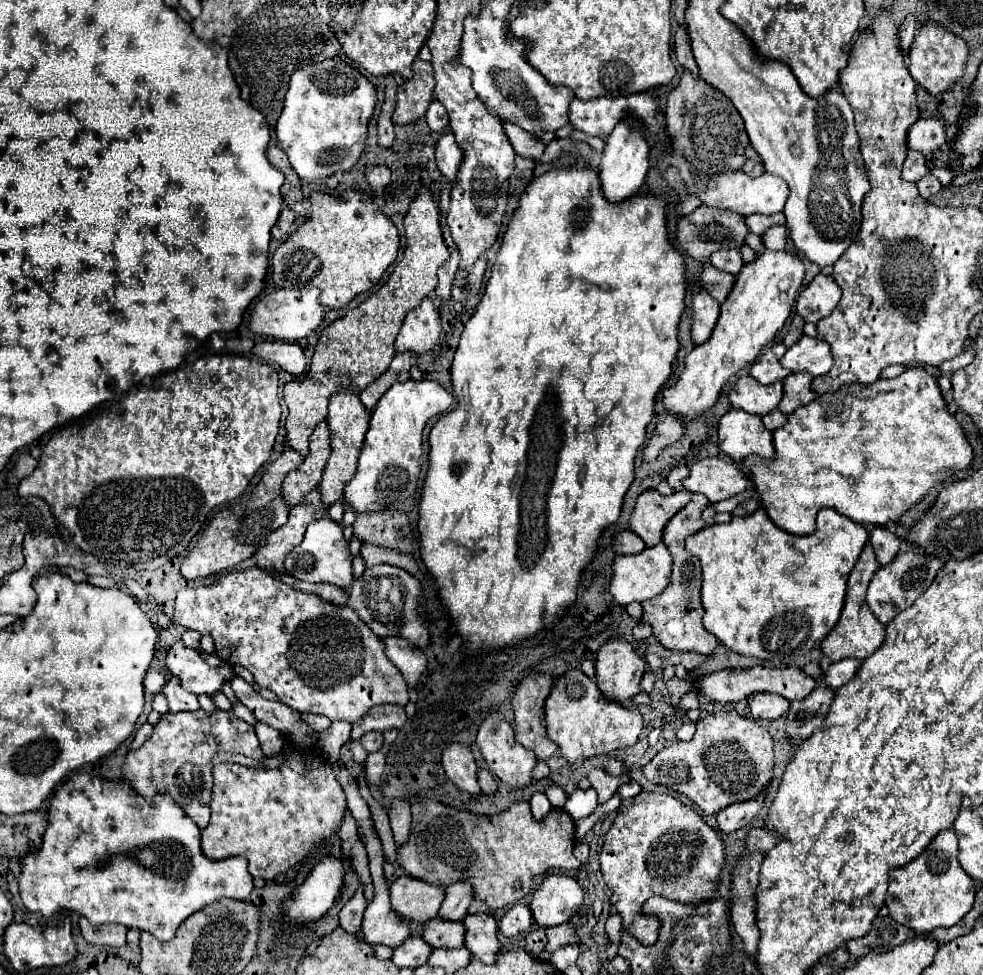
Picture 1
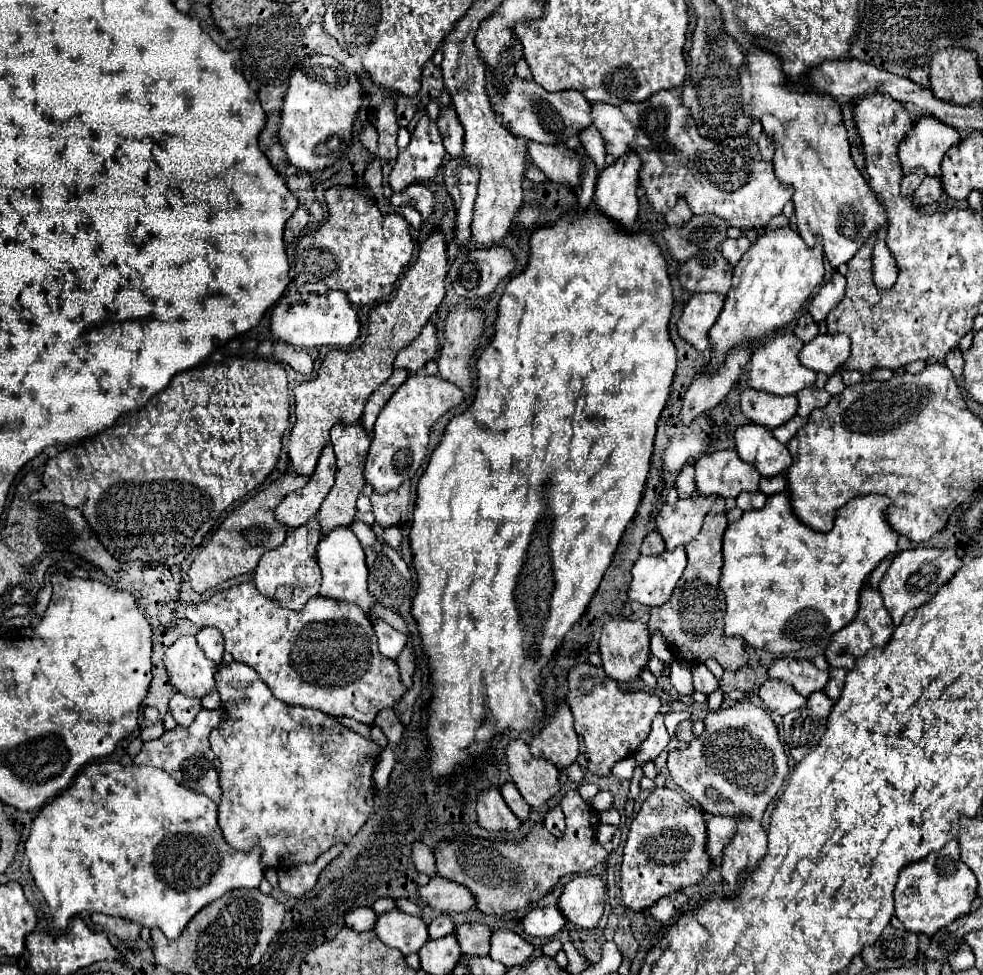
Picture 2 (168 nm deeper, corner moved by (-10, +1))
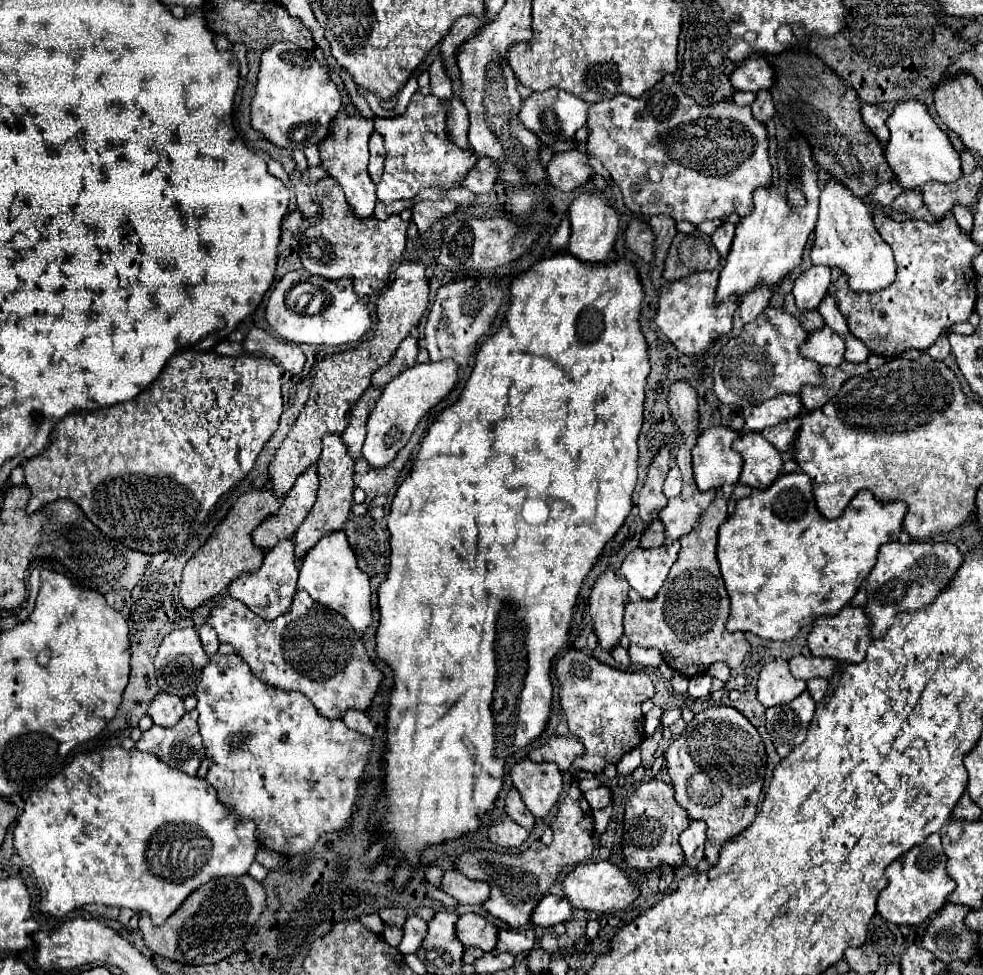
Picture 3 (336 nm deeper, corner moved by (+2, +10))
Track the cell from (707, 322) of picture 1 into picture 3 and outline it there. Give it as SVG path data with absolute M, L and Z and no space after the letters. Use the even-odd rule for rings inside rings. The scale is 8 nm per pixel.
M715 268L713 272L695 272L685 280L667 282L661 290L655 324L683 354L693 354L693 356L703 354L703 350L707 350L713 344L713 340L727 334L733 326L731 316L737 310L737 300L727 300L725 304L715 302L719 272L721 268Z

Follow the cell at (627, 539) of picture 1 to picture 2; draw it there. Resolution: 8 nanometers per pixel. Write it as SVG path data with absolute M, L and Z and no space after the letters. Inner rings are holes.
M651 531L643 545L641 545L641 555L661 555L665 551L665 541L657 531Z

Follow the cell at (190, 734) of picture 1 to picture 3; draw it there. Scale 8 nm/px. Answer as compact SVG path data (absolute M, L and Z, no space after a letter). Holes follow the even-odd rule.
M197 710L185 712L185 716L173 728L153 724L141 734L141 740L135 744L135 748L157 756L171 768L177 768L189 776L197 776L199 764L205 758L197 728Z

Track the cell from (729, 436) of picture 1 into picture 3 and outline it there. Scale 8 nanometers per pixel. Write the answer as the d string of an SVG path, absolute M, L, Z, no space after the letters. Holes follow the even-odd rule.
M741 432L741 436L733 442L733 448L745 460L739 478L743 484L761 490L767 488L779 476L783 466L783 456L759 432Z

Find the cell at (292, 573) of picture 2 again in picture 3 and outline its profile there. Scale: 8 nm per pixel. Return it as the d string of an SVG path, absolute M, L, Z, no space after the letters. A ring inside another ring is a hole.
M283 538L265 554L265 560L257 572L243 572L231 582L227 590L231 596L237 596L237 600L247 604L247 608L253 610L257 616L263 616L265 620L275 620L291 606L293 594L297 592L299 564L301 562L295 558L295 542L291 538Z

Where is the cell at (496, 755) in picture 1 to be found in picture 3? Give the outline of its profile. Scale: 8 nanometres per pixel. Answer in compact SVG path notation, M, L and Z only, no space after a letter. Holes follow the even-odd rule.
M521 758L513 764L511 780L529 812L537 818L547 816L563 788L563 778L557 764L531 762L529 758Z

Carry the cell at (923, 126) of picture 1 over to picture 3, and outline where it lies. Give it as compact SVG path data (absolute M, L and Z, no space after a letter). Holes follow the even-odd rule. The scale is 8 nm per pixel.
M917 100L899 102L893 114L887 118L887 128L891 132L891 138L885 146L885 158L893 168L893 174L899 180L901 188L919 188L929 180L953 182L957 176L961 176L959 152L955 152L949 136L929 116L925 104Z

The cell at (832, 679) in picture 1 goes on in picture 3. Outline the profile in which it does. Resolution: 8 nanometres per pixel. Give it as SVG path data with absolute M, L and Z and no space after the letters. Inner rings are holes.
M811 678L811 680L807 682L807 690L809 690L809 694L811 694L811 698L813 698L815 702L823 700L823 696L825 696L825 692L827 692L827 684L829 684L827 678Z

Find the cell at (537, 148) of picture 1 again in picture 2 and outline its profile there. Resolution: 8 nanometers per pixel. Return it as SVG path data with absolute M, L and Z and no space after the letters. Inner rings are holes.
M529 141L529 159L555 183L567 187L577 187L581 183L581 167L587 163L587 157L577 155L577 151L567 149L565 145L541 145Z

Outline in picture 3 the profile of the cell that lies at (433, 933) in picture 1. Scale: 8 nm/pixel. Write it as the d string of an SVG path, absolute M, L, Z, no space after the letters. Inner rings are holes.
M463 914L459 916L455 924L455 932L459 942L469 948L481 948L483 952L489 952L495 948L497 942L497 926L491 924L485 916L481 914Z

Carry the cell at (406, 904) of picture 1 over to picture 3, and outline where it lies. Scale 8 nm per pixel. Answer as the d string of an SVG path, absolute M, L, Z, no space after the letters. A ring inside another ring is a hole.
M447 870L441 880L441 890L457 900L457 904L481 904L489 896L489 884L469 880L457 870Z

